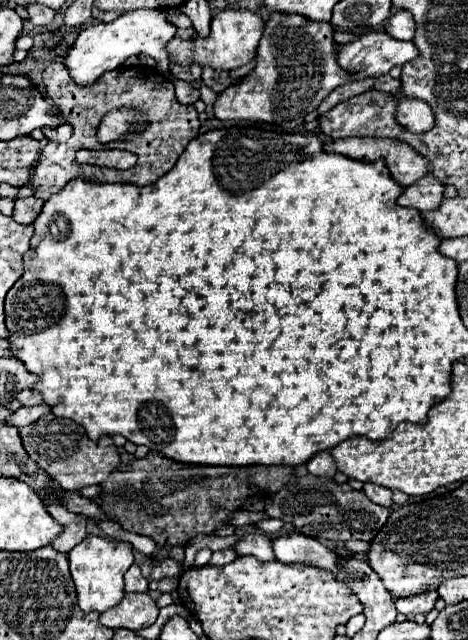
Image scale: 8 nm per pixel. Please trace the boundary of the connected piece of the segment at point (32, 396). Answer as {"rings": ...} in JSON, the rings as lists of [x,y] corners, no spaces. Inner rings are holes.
{"rings":[[[23,390],[19,392],[17,400],[23,404],[23,406],[37,406],[43,402],[43,396],[37,392],[37,390]]]}

